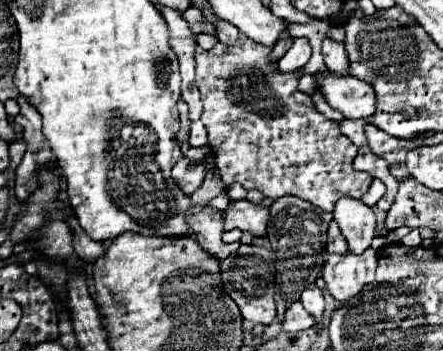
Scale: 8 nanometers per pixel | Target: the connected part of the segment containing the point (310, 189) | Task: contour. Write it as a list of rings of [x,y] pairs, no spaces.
[[[240,35],[232,45],[216,43],[210,51],[196,49],[196,85],[204,103],[202,123],[208,129],[208,143],[214,155],[214,165],[220,171],[220,179],[226,187],[240,183],[244,189],[258,189],[270,199],[294,195],[324,211],[332,211],[340,197],[362,199],[362,195],[370,189],[370,175],[352,167],[358,147],[342,133],[340,137],[332,137],[336,133],[336,123],[318,113],[310,95],[298,89],[298,79],[302,73],[280,73],[278,59],[270,59],[270,53],[272,47],[260,47],[246,35]]]

